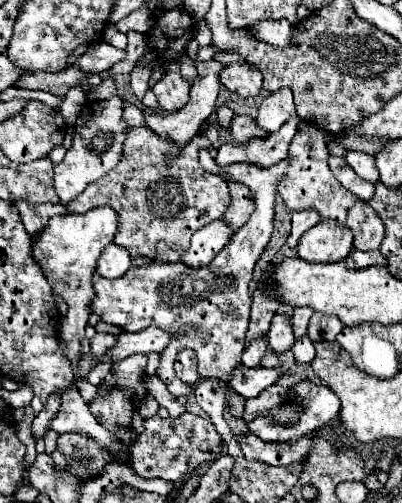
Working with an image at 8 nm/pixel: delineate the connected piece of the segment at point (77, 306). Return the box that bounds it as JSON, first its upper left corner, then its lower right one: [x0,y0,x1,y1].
[32,206,118,402]

